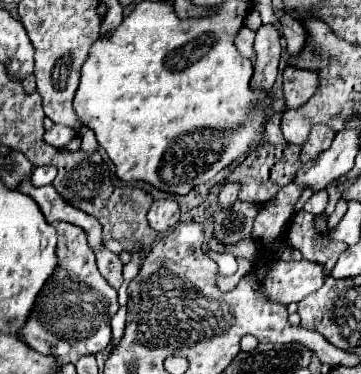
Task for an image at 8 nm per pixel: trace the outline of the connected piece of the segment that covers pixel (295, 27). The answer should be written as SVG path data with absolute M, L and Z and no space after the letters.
M288 16L288 22L282 22L282 32L286 36L290 56L298 56L298 52L304 48L306 36L308 36L306 26L302 24L302 20L296 20L296 18Z

